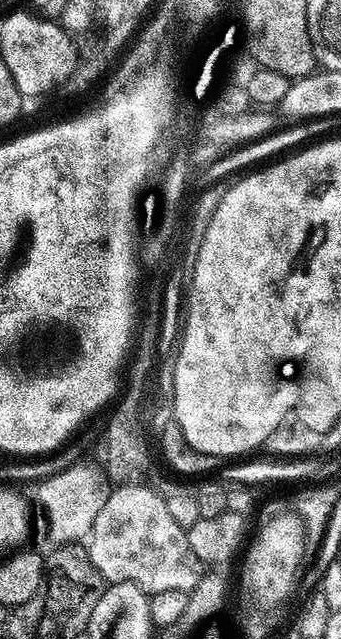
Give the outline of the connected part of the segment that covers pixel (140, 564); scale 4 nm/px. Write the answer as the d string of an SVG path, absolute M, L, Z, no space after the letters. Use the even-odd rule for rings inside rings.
M119 484L107 494L88 537L88 550L90 560L105 582L134 583L147 595L171 589L188 593L202 580L206 571L206 565L196 557L188 543L186 530L172 518L165 496L149 491L144 485L134 487L130 484Z

